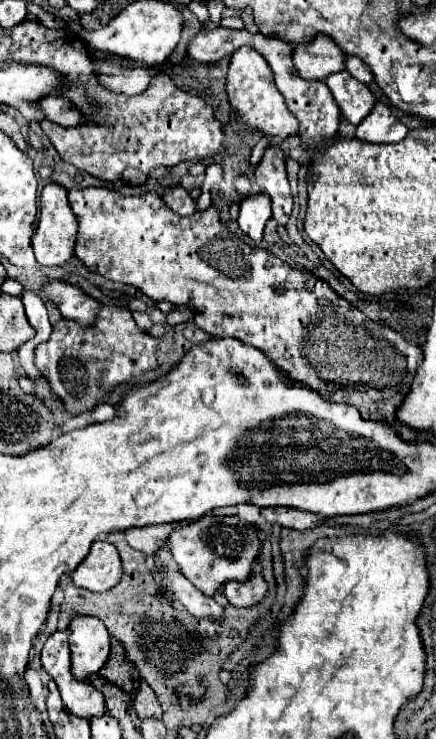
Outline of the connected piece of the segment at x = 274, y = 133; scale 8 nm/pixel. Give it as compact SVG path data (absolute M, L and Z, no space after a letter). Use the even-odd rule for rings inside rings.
M240 47L230 61L230 69L226 75L226 93L232 105L232 111L240 123L246 125L248 131L258 131L268 137L270 145L280 145L282 139L298 133L298 119L288 111L284 97L274 85L272 69L268 61L252 47Z

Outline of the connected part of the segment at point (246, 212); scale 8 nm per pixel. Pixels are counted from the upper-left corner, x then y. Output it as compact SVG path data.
M256 193L242 201L238 225L254 241L262 239L266 221L272 217L272 201L268 193Z

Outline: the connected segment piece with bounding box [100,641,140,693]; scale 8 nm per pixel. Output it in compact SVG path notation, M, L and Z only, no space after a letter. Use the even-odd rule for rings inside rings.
M112 641L112 653L108 659L108 665L100 671L100 677L118 685L126 693L136 693L140 679L136 677L136 671L132 669L132 663L126 659L126 653L118 641Z

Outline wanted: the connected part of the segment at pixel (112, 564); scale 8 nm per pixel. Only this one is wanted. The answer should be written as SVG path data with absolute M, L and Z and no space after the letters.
M96 541L88 557L72 573L76 587L88 591L110 591L122 577L122 565L118 549L108 541Z

